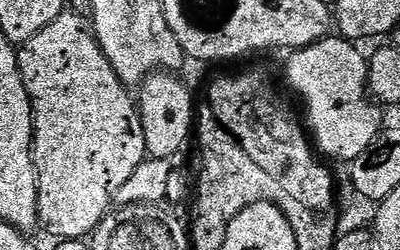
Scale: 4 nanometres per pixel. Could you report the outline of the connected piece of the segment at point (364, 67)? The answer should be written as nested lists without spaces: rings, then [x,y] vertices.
[[[343,37],[319,39],[308,47],[302,47],[291,52],[288,59],[288,83],[304,98],[304,107],[308,110],[308,123],[311,138],[321,152],[325,151],[332,159],[357,159],[381,134],[381,108],[370,98],[368,93],[368,64],[366,55],[359,51],[355,42]]]

